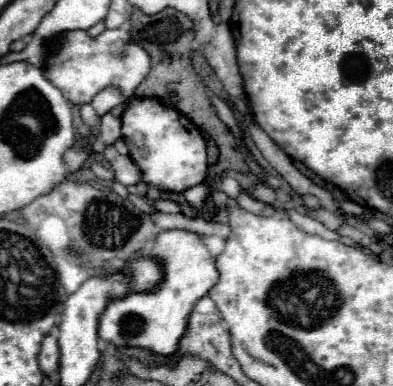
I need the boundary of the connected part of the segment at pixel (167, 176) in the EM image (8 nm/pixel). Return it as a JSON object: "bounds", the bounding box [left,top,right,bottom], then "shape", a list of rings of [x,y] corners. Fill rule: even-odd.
{"bounds":[122,99,206,193],"shape":[[[132,99],[122,115],[122,137],[148,185],[182,193],[206,179],[206,143],[198,127],[176,109],[164,107],[156,99]]]}

